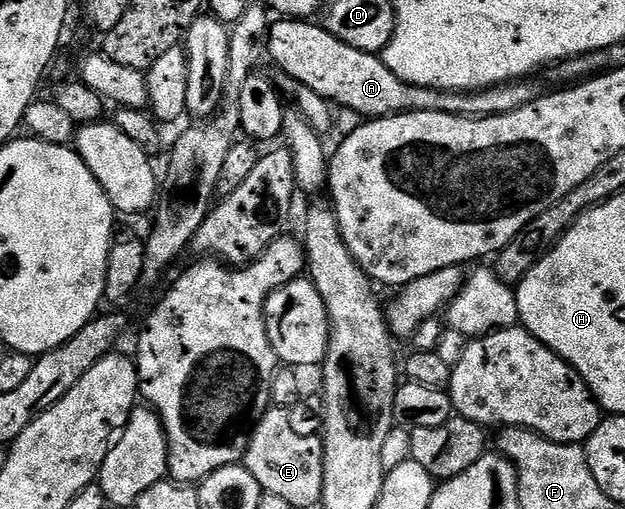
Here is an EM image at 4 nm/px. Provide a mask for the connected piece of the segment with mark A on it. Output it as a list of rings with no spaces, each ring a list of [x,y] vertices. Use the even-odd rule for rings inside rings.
[[[276,19],[272,22],[272,30],[268,33],[268,57],[277,65],[279,72],[293,77],[311,91],[316,91],[333,106],[345,105],[356,113],[361,113],[364,119],[379,119],[382,117],[394,117],[398,113],[449,113],[455,117],[493,117],[494,115],[506,115],[510,111],[518,111],[535,101],[538,90],[531,85],[531,80],[518,79],[514,82],[497,85],[483,91],[445,91],[443,89],[431,89],[430,87],[418,87],[408,85],[377,54],[358,51],[358,47],[350,47],[342,43],[323,24],[313,23],[308,19]]]

